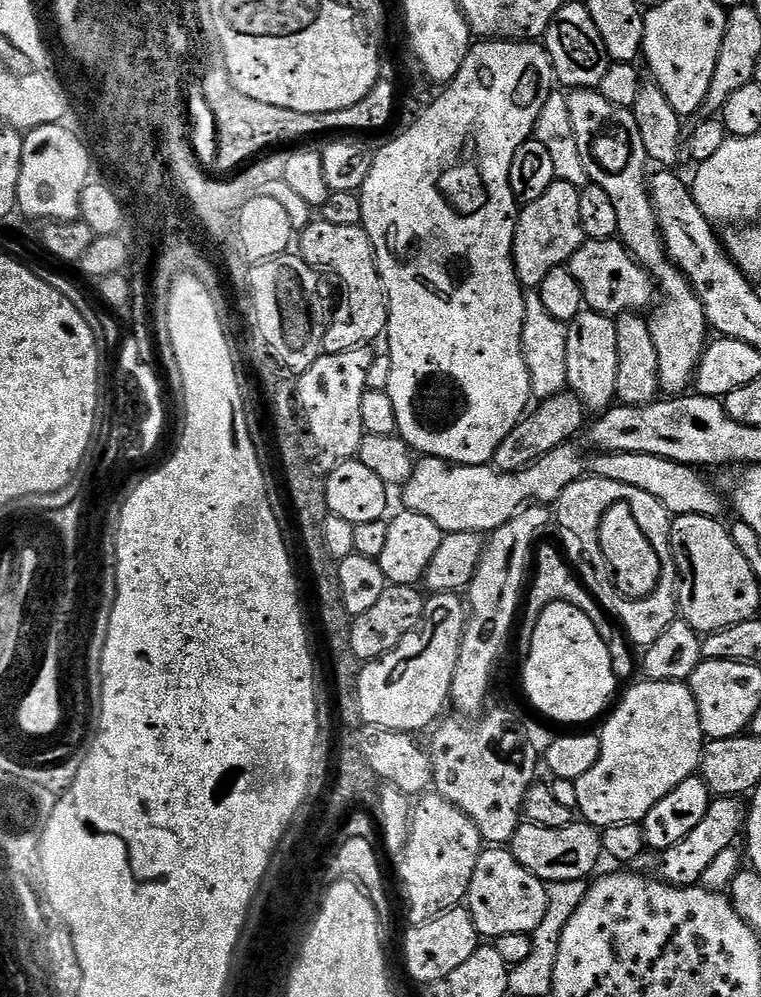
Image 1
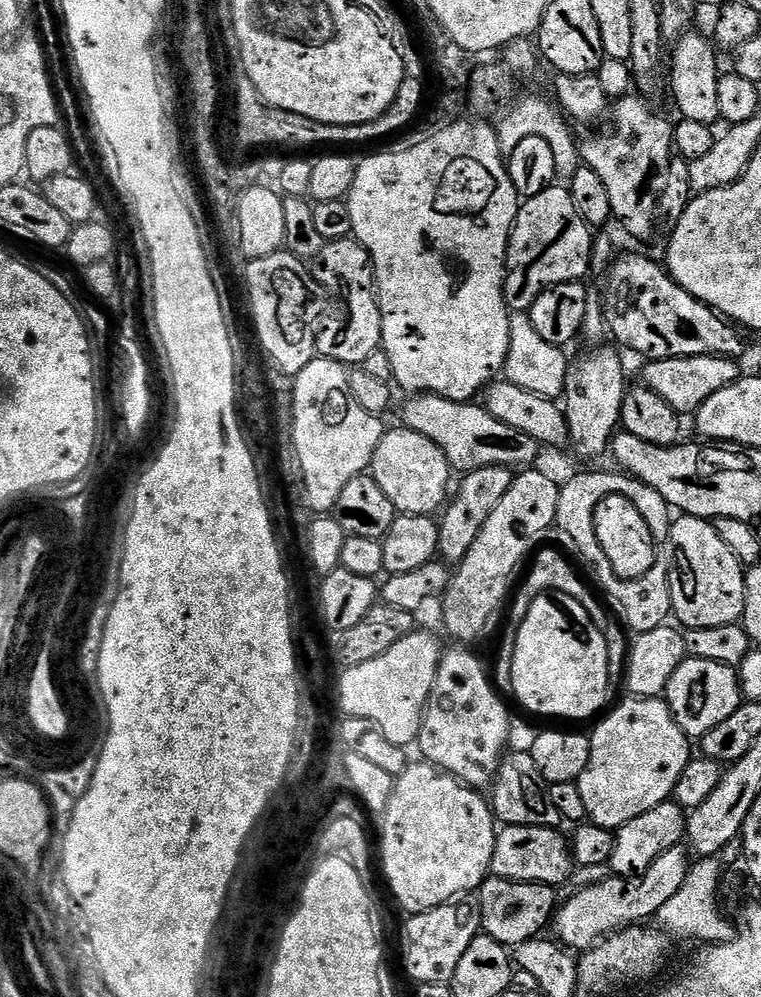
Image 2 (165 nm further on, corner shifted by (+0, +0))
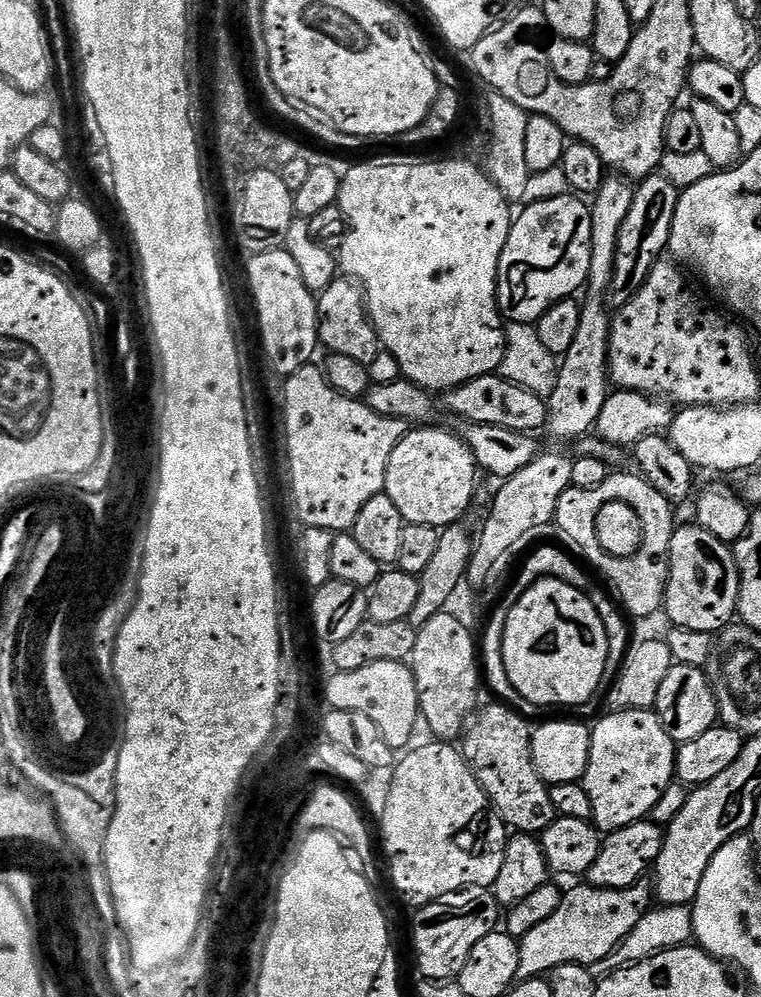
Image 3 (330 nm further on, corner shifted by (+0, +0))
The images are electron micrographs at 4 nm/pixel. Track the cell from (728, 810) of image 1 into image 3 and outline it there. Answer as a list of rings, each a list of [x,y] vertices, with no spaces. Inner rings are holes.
[[[580,882],[577,888],[572,888],[563,893],[560,898],[558,910],[530,930],[530,934],[519,937],[520,965],[518,966],[518,977],[520,980],[534,980],[553,972],[563,964],[587,964],[595,966],[607,961],[609,954],[628,937],[630,930],[642,922],[642,918],[650,910],[654,900],[654,892],[647,883],[641,882],[632,888],[596,888],[593,884]]]

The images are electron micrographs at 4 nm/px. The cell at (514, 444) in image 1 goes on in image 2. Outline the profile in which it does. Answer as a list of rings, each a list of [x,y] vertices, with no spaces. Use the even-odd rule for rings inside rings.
[[[502,466],[469,472],[461,479],[464,481],[461,482],[460,489],[457,492],[455,489],[446,511],[438,520],[440,526],[438,556],[441,561],[455,566],[466,558],[466,554],[470,554],[470,546],[474,546],[478,534],[482,534],[482,526],[486,526],[486,518],[490,518],[490,514],[494,514],[494,506],[498,506],[498,502],[502,502],[502,494],[506,494],[506,490],[510,490],[513,479],[513,469]]]

